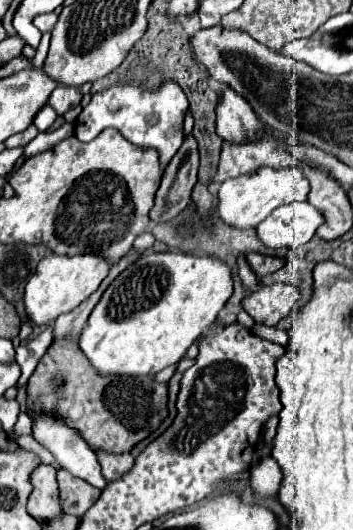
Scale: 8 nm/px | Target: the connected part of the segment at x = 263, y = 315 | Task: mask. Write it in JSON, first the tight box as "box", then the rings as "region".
{"box":[243,284,299,324],"region":[[[271,284],[253,292],[243,300],[243,308],[253,316],[253,320],[265,324],[277,324],[289,316],[299,300],[299,290],[291,284]]]}

